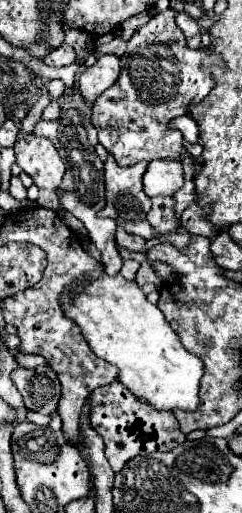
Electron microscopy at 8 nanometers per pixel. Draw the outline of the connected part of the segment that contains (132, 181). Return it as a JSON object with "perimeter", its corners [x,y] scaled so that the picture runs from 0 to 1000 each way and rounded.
{"perimeter":[[[450,304],[434,312],[434,386],[442,398],[409,413],[409,425],[475,425],[475,433],[517,444],[525,452],[632,452],[632,441],[607,433],[607,413],[624,409],[624,386],[599,382],[583,343],[607,327],[607,316],[574,316],[558,324],[500,327]]]}

